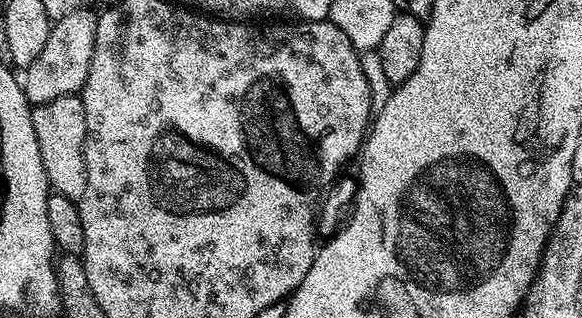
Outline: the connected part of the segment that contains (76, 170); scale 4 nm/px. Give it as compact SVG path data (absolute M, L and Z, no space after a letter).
M81 95L52 98L52 102L33 105L30 117L32 130L36 130L36 142L40 146L40 158L44 162L46 176L55 193L75 202L81 200L84 186L88 186L88 174L84 166L86 145L86 115Z

